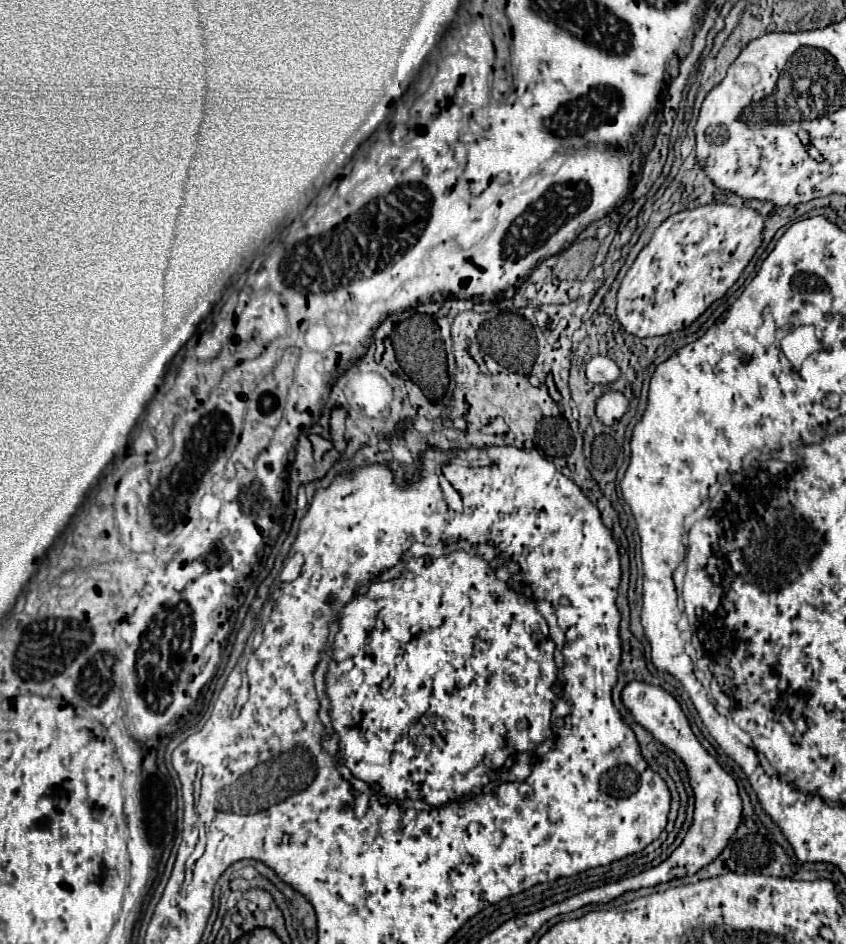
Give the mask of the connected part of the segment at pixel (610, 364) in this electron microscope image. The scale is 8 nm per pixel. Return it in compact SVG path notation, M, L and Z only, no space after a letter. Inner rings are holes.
M597 355L587 363L587 379L595 385L609 385L615 383L619 377L621 377L621 369L609 357Z

